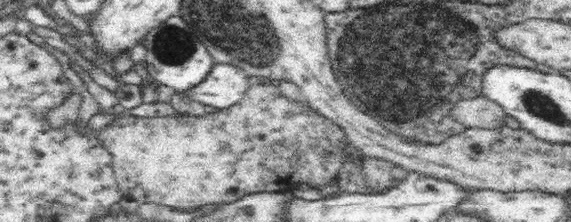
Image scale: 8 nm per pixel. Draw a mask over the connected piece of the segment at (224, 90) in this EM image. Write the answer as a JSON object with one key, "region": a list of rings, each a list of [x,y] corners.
{"region":[[[214,63],[199,84],[181,92],[190,101],[223,110],[243,99],[244,92],[250,87],[248,77],[240,67],[229,63]]]}

